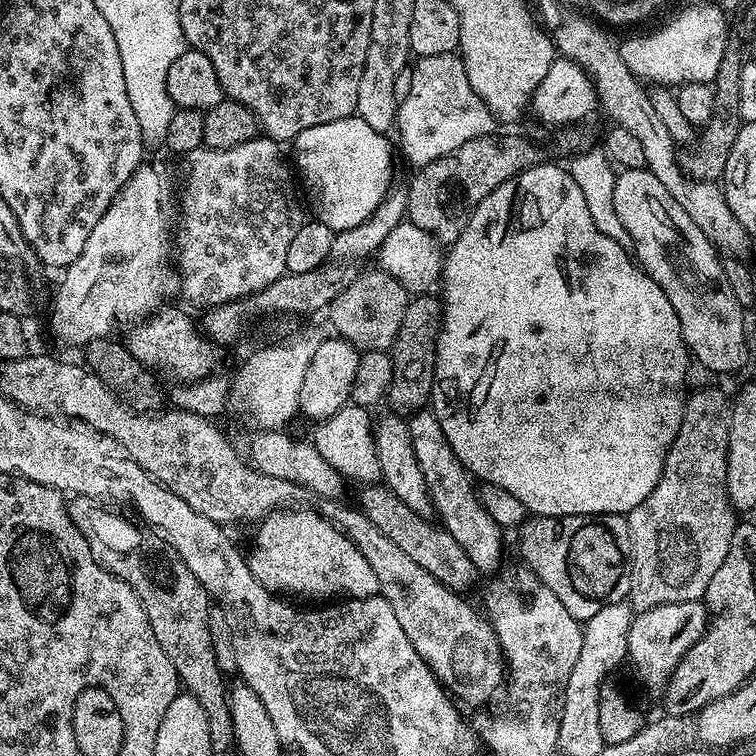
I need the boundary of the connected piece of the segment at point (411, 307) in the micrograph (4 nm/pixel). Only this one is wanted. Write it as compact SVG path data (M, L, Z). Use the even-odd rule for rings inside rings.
M416 294L409 299L402 326L398 326L396 340L390 349L392 381L386 404L397 416L407 418L415 412L425 411L432 398L432 383L436 377L436 343L440 337L440 323L444 321L444 305L434 297L432 294Z

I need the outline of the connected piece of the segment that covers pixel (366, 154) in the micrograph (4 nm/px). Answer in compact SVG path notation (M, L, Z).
M358 115L347 116L338 122L326 122L322 126L310 126L310 130L302 130L290 148L296 151L294 168L302 181L302 188L308 191L308 200L312 203L315 219L320 220L334 233L350 230L350 226L359 226L366 222L374 210L386 198L389 188L393 187L392 180L392 144L385 133L366 126Z

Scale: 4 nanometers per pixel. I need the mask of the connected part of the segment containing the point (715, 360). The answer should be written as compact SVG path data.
M647 167L625 168L617 175L614 210L618 210L618 218L626 226L626 234L630 234L639 267L670 298L691 359L712 372L738 371L748 360L748 344L744 341L745 305L734 294L721 253L690 222L690 214L678 206L670 190Z

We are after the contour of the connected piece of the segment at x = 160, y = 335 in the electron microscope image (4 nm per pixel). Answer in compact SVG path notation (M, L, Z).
M161 307L147 319L127 329L126 343L130 354L134 354L134 358L138 358L138 362L142 362L147 368L173 376L176 382L192 384L213 375L219 369L216 367L220 364L221 345L209 340L198 327L197 321L195 324L186 313L168 307Z

